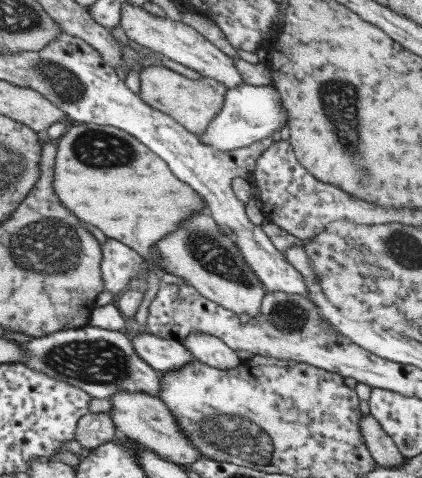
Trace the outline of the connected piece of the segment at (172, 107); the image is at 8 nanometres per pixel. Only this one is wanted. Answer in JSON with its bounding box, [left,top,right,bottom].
[137,66,226,135]

